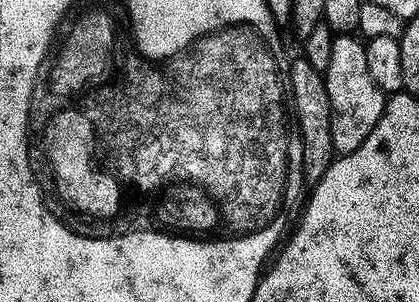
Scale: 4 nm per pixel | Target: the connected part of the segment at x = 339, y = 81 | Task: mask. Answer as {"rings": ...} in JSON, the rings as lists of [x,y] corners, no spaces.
{"rings":[[[336,35],[329,67],[325,74],[327,94],[331,104],[331,134],[336,154],[352,153],[369,139],[369,131],[377,127],[383,114],[385,94],[369,75],[369,59],[365,59],[366,44],[355,35]]]}

